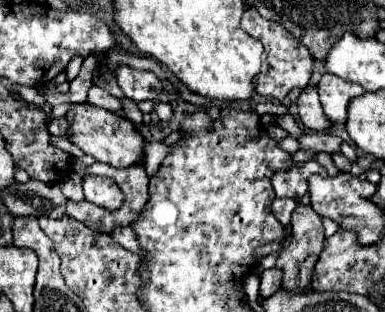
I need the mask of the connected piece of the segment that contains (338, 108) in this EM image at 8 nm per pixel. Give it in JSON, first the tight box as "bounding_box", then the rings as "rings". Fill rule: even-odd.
{"bounding_box":[318,73,364,123],"rings":[[[324,73],[318,83],[318,93],[320,93],[320,103],[326,117],[332,123],[344,123],[348,101],[352,97],[362,95],[364,89],[360,85],[354,85],[350,81],[342,81],[340,77]]]}

